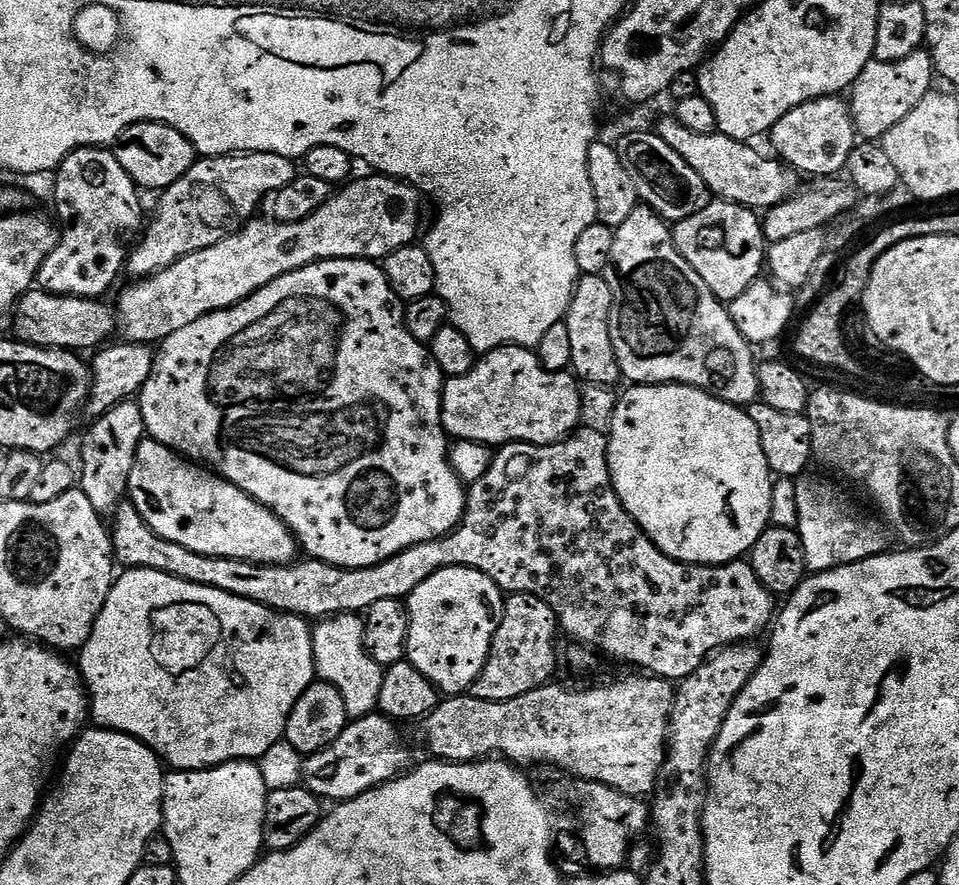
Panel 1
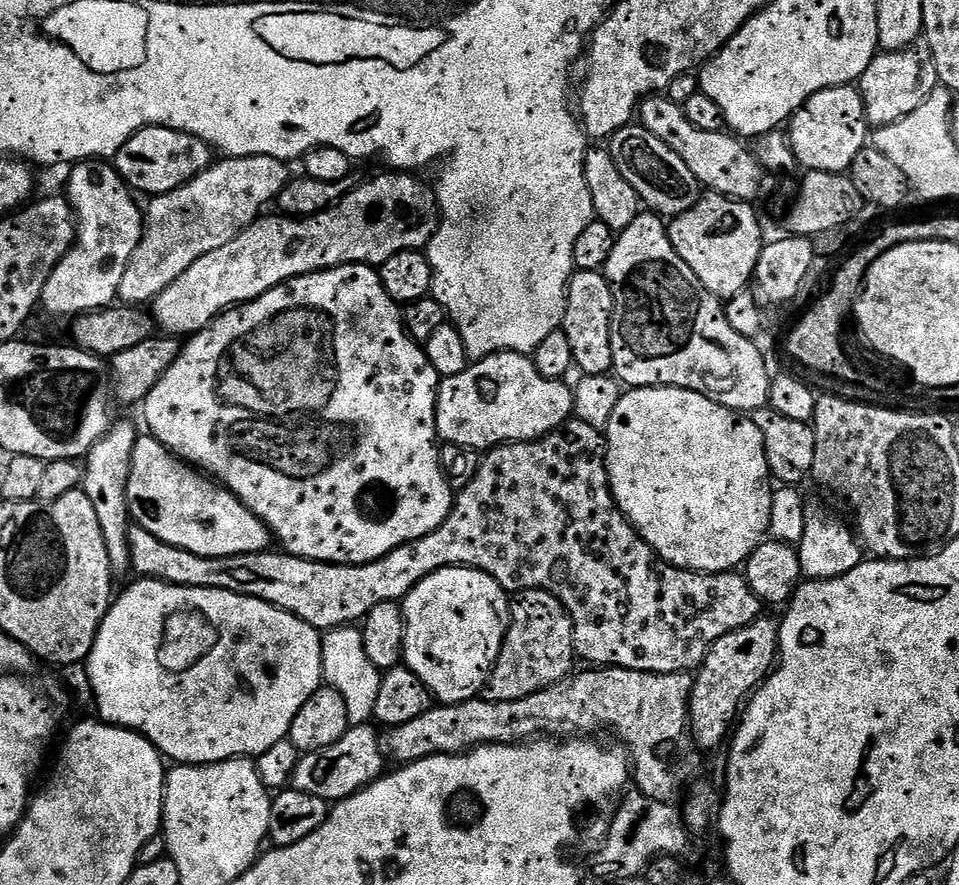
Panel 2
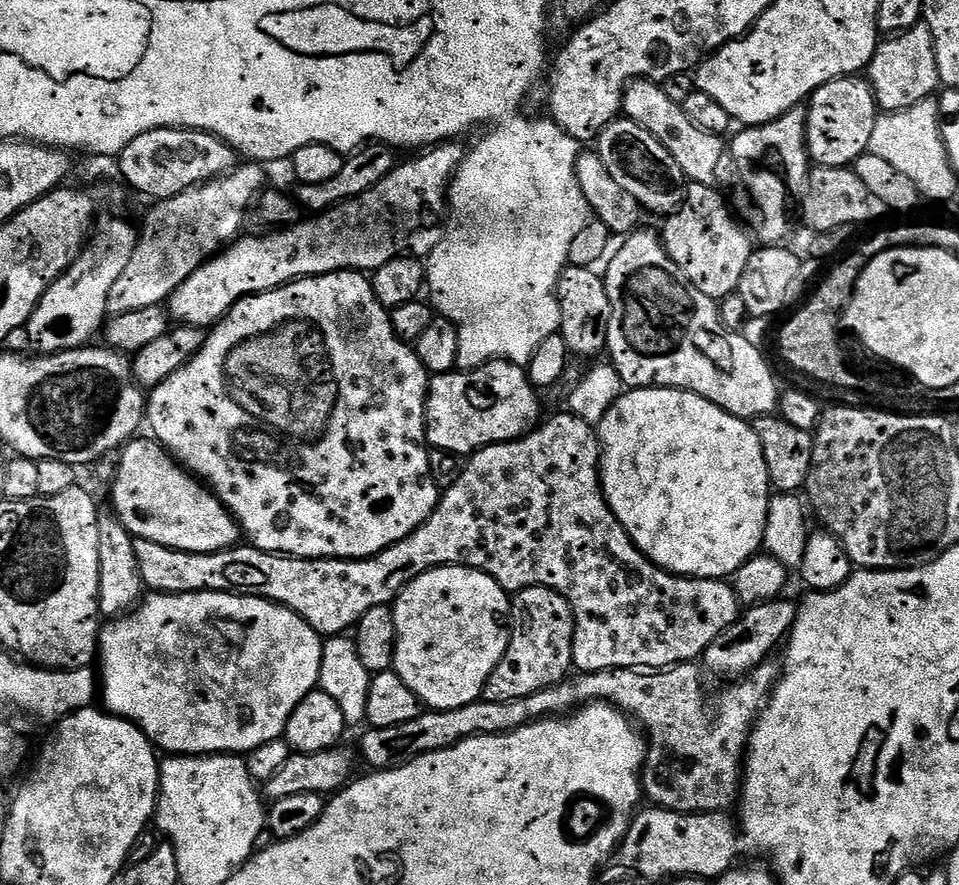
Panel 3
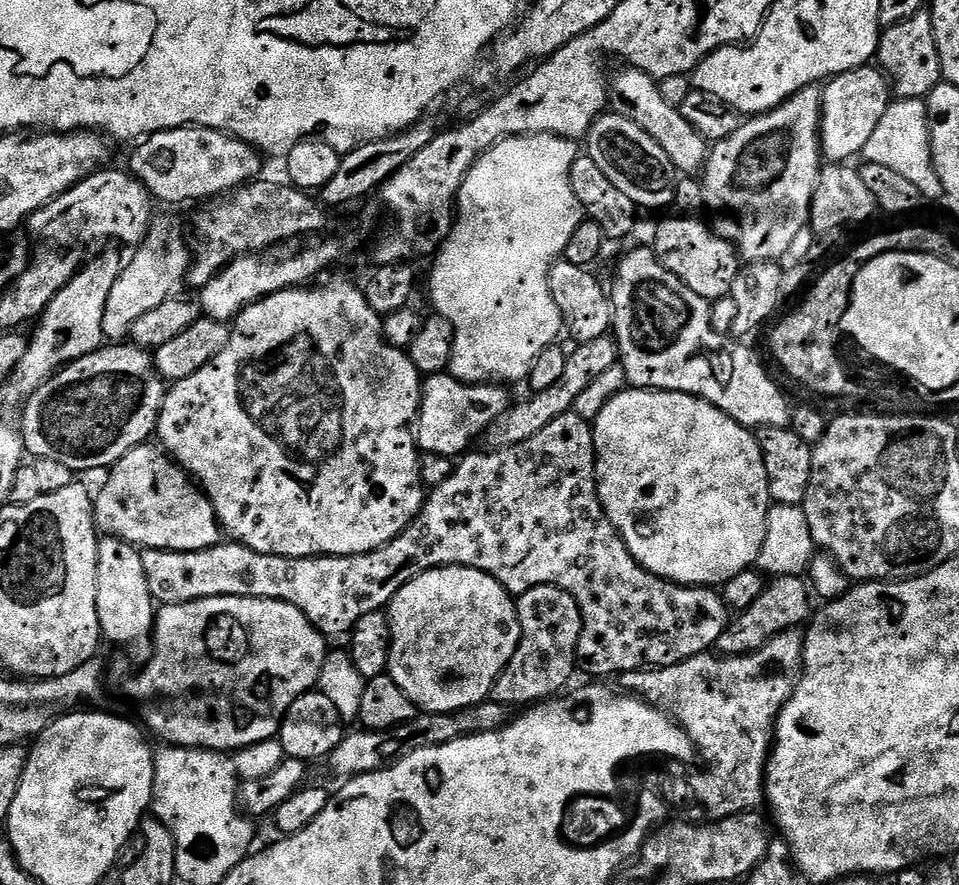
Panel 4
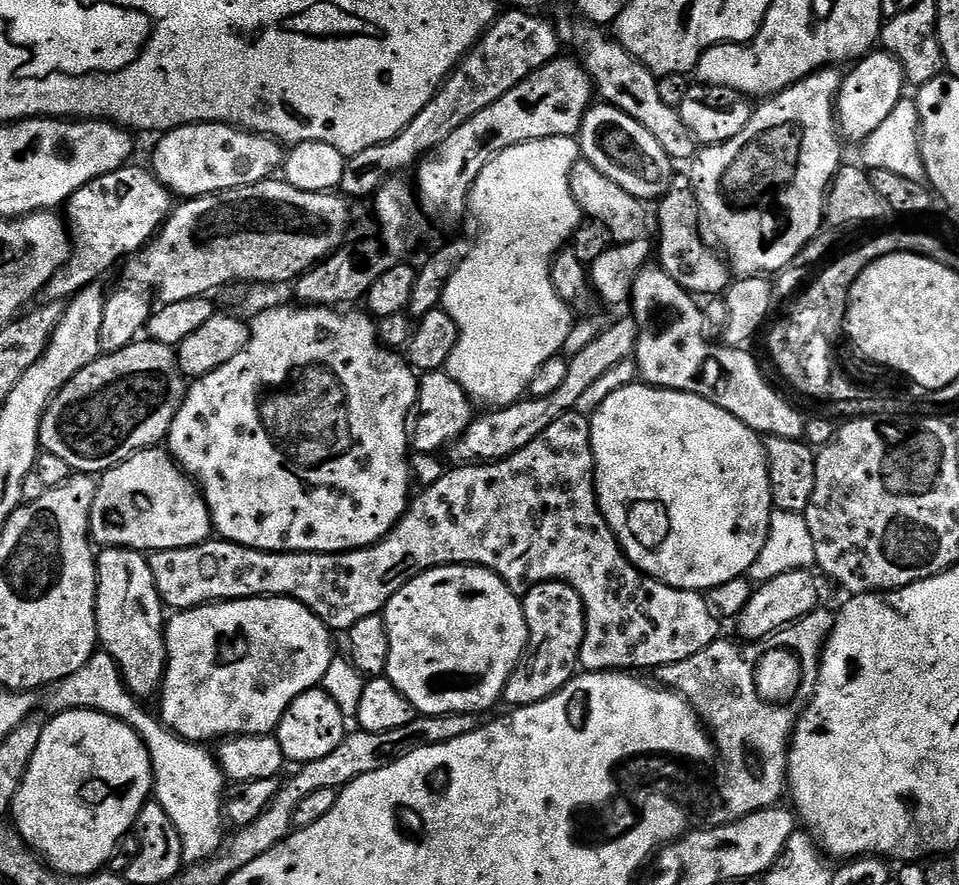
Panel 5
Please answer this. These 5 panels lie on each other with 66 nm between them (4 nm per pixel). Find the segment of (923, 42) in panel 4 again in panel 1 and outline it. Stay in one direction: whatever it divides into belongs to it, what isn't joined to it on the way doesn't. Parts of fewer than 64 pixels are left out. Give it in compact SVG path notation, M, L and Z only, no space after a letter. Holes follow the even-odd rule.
M927 50L910 54L908 58L902 58L898 62L882 62L874 58L864 67L862 74L858 74L850 89L852 121L856 123L859 139L864 142L880 142L888 130L897 126L898 122L902 122L922 102L922 98L933 91L932 79L935 81L937 76L936 63L932 61L932 53Z

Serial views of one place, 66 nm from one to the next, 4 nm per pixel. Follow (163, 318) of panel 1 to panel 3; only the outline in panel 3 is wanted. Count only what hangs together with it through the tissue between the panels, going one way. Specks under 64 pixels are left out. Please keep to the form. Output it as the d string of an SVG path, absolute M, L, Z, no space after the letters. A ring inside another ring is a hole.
M445 142L427 149L417 160L397 163L395 170L386 174L366 194L355 200L343 200L327 212L319 213L315 218L304 218L294 224L268 230L265 236L241 235L223 250L216 253L203 266L194 270L178 290L174 290L166 301L166 307L173 321L180 324L192 324L205 330L223 320L224 315L244 296L257 296L259 292L269 292L290 284L293 280L304 280L308 276L325 276L331 272L355 270L371 274L386 266L396 256L409 252L421 258L427 257L442 242L446 231L446 197L453 176L464 161L466 148L460 142Z

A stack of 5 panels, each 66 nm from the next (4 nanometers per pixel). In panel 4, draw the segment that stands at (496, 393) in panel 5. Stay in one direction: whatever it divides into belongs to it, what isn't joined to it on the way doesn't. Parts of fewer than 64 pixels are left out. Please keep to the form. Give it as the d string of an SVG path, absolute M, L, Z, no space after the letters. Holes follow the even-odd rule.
M509 136L507 140L498 142L489 152L484 152L474 162L470 174L460 187L458 197L458 215L454 220L454 227L447 240L440 245L435 253L436 265L432 268L430 288L432 290L432 304L439 315L446 317L456 328L454 350L450 375L464 384L487 384L489 382L509 382L508 380L527 381L532 364L552 344L557 343L562 336L564 319L550 294L550 270L557 260L563 257L566 246L570 242L570 234L578 230L578 226L586 218L584 207L578 202L574 194L574 186L570 186L570 166L574 166L578 155L577 145L570 140L563 140L560 136Z

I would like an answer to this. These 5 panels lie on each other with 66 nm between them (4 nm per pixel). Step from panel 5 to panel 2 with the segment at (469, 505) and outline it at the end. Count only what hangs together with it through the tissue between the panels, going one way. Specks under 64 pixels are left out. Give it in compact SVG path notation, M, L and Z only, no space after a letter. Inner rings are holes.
M575 418L556 429L555 432L551 432L549 436L543 436L540 440L501 444L491 449L481 459L474 478L470 478L467 486L455 493L450 514L446 518L446 522L442 522L442 526L438 526L438 530L434 530L414 542L406 542L402 546L398 546L390 554L386 554L377 560L371 560L369 564L324 564L320 560L304 560L301 556L289 556L280 550L238 554L237 556L199 556L154 538L154 534L150 534L139 526L129 527L128 549L132 559L130 568L133 573L136 571L135 575L137 577L165 580L168 584L177 584L187 588L217 588L218 590L233 592L239 596L258 598L262 602L273 604L275 608L281 608L298 618L302 618L317 630L355 625L357 622L363 621L368 612L374 610L374 606L378 602L403 601L409 590L414 586L418 586L418 582L422 582L430 574L434 574L443 568L473 568L479 572L490 574L490 578L497 580L504 587L504 591L509 594L521 592L524 588L537 588L554 594L554 598L558 598L562 602L562 606L572 619L572 637L576 647L576 656L579 659L589 660L587 662L589 665L611 666L625 668L626 670L638 670L639 672L657 672L658 674L674 674L675 672L688 674L693 670L699 669L700 665L704 663L704 656L708 653L708 647L711 644L718 642L718 638L722 638L742 626L753 624L762 614L760 599L756 597L754 590L750 590L747 580L744 579L739 571L687 572L685 568L675 568L673 564L667 564L632 529L626 517L620 513L616 499L612 496L612 487L608 485L606 440L602 435L601 429L594 426L586 426L586 422Z

